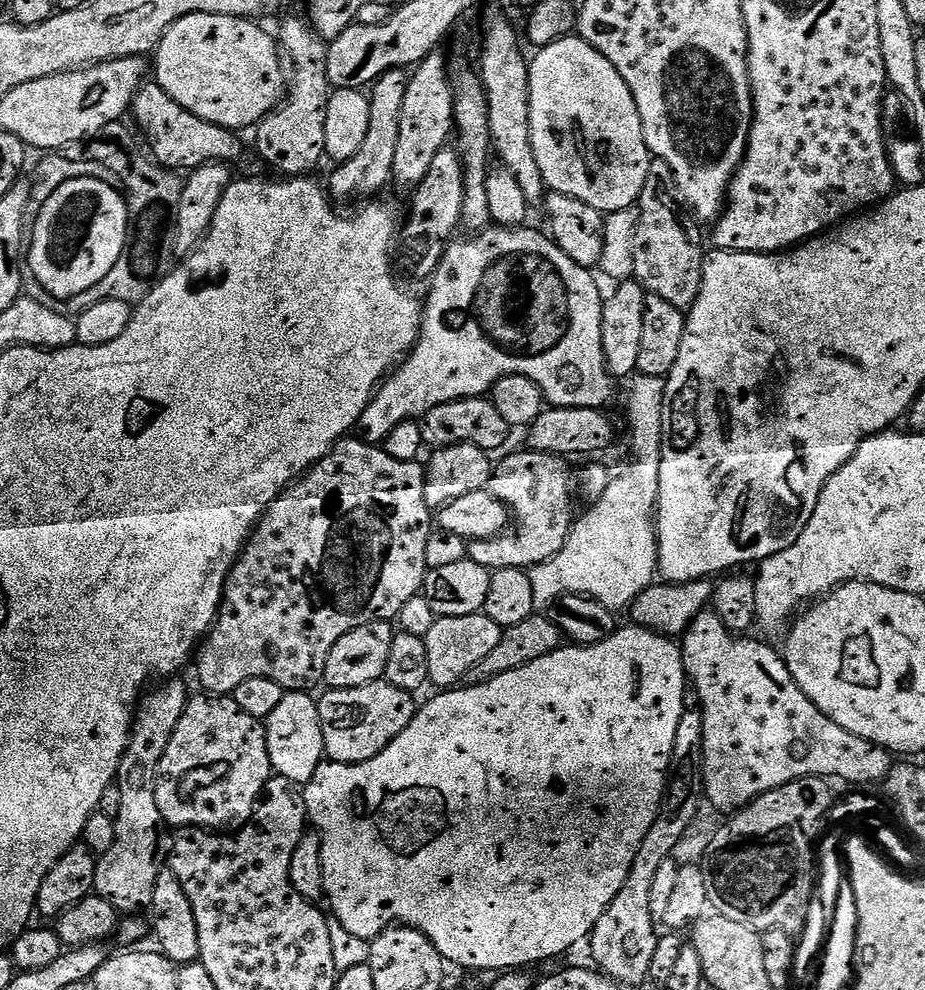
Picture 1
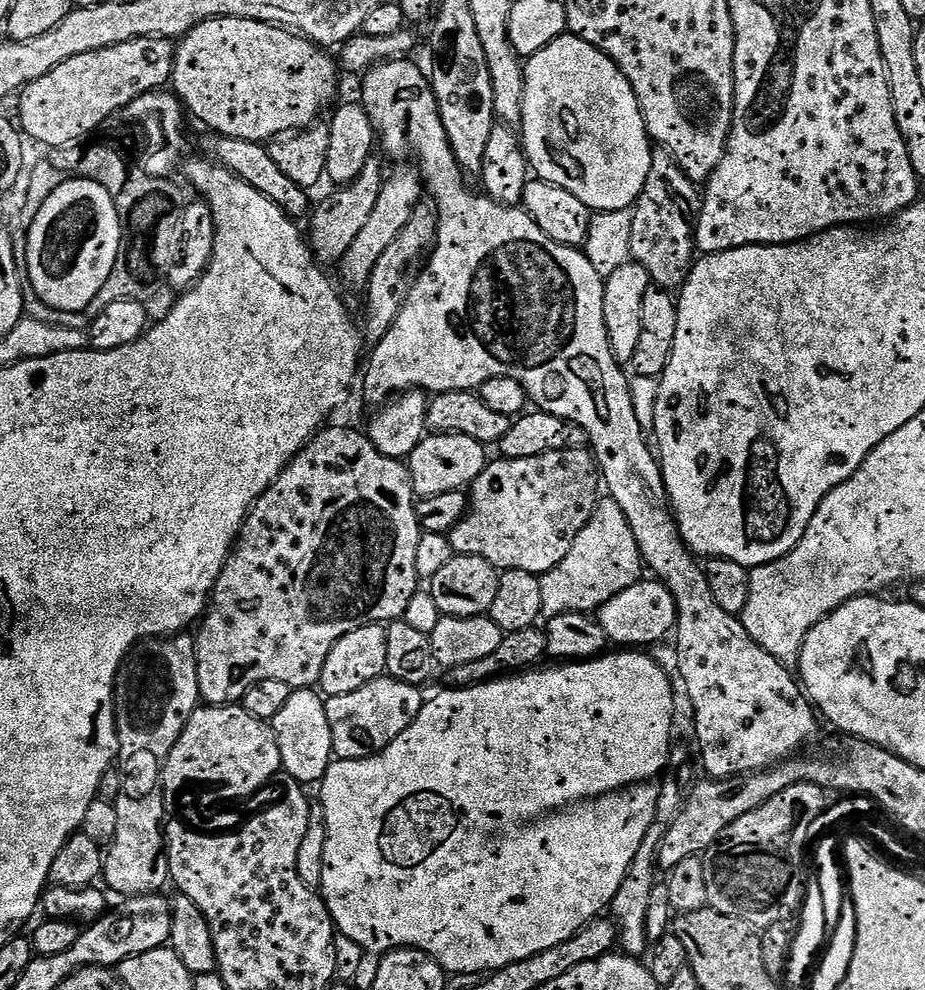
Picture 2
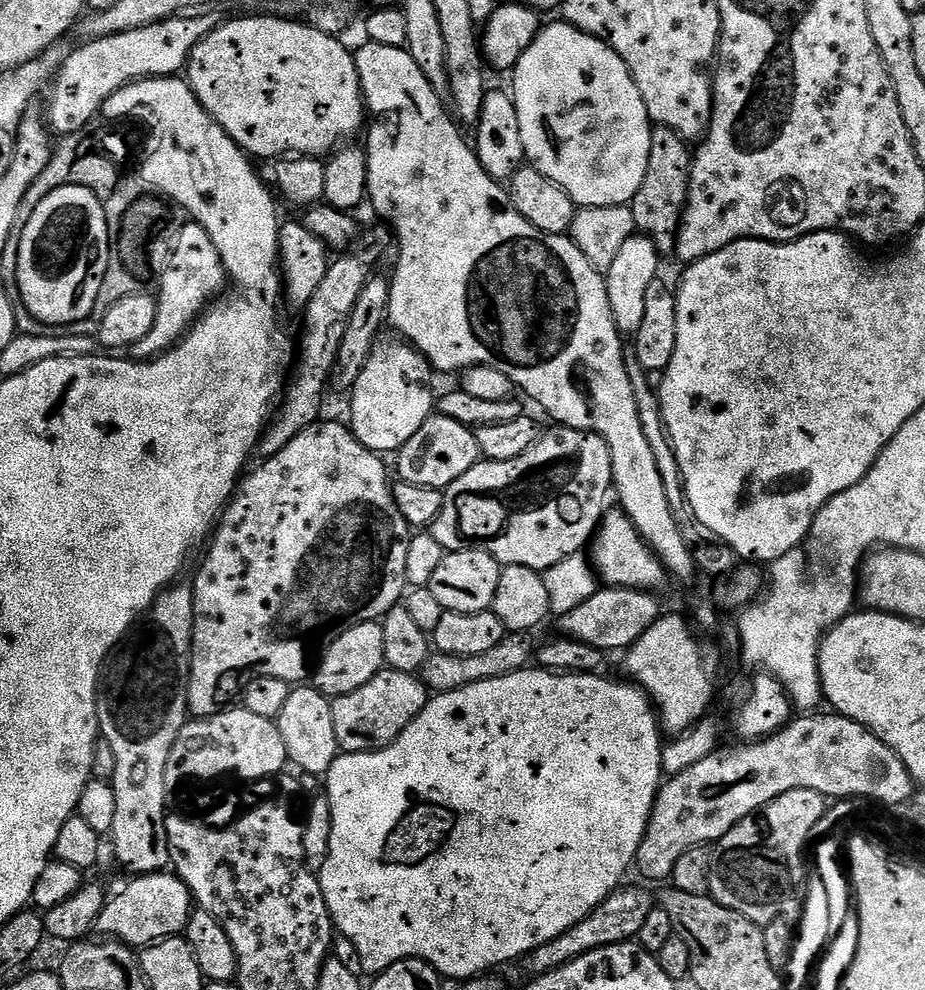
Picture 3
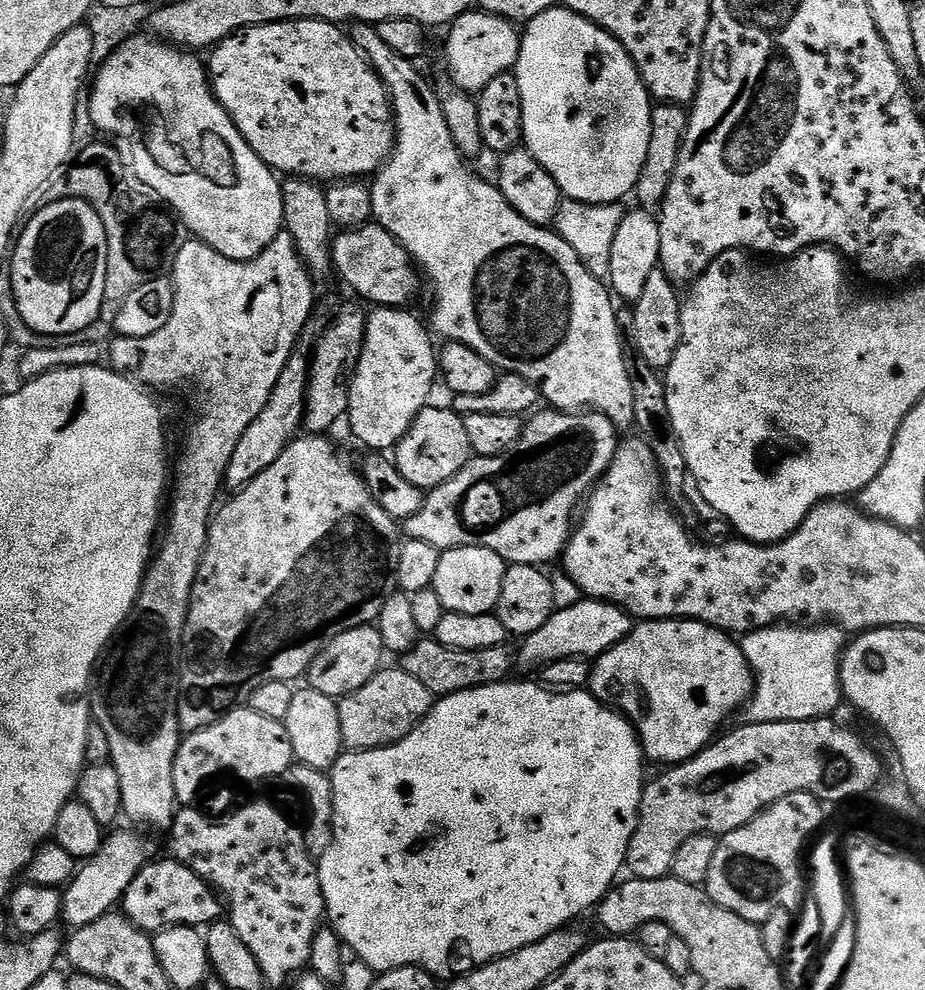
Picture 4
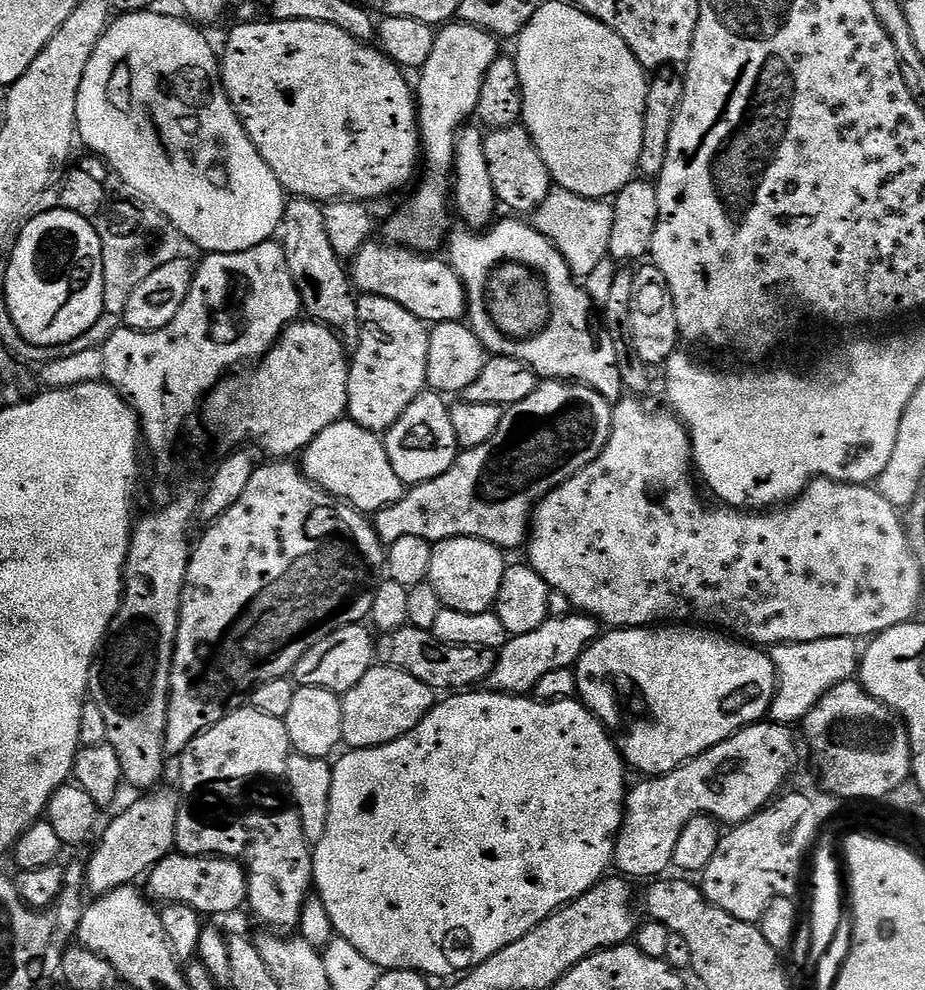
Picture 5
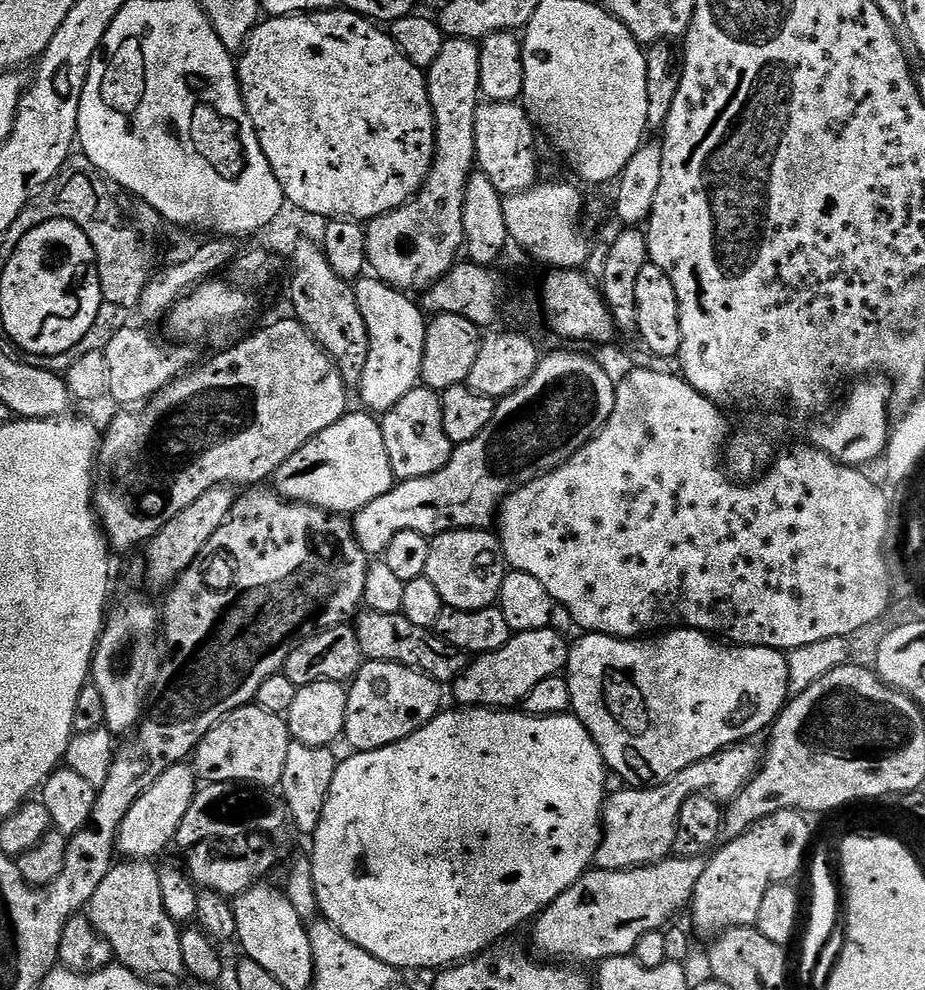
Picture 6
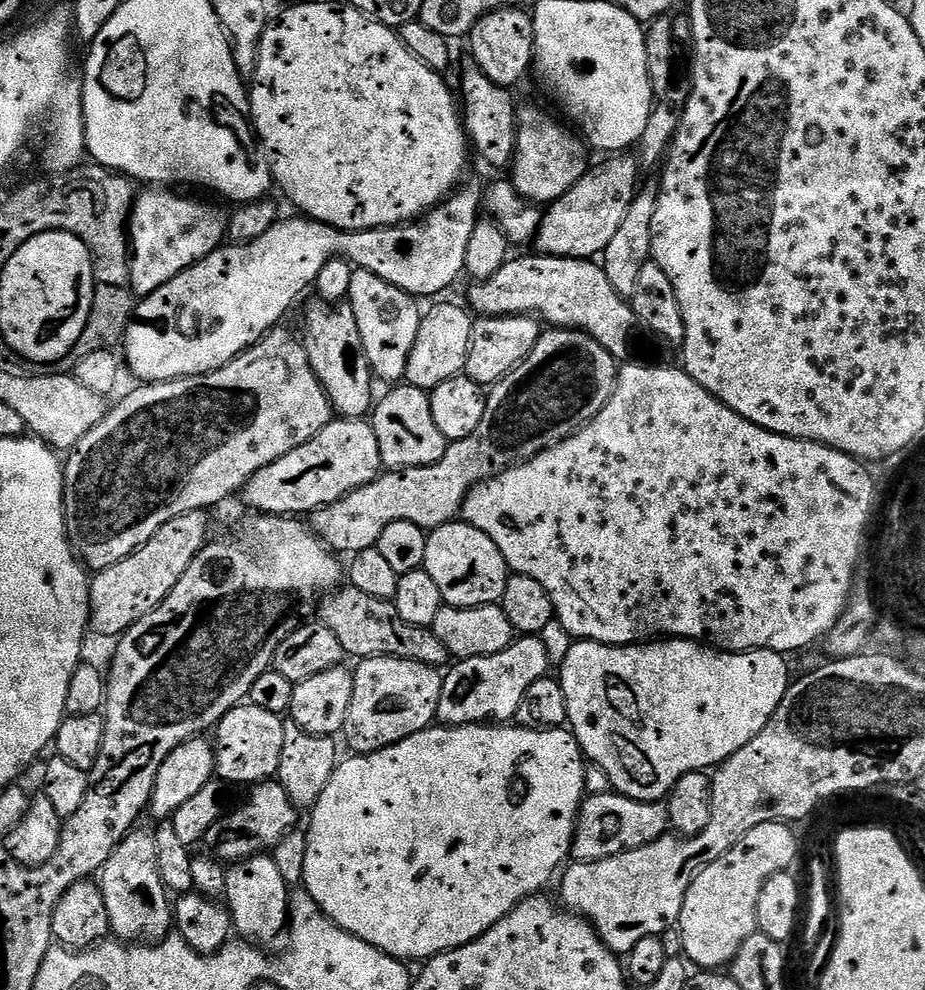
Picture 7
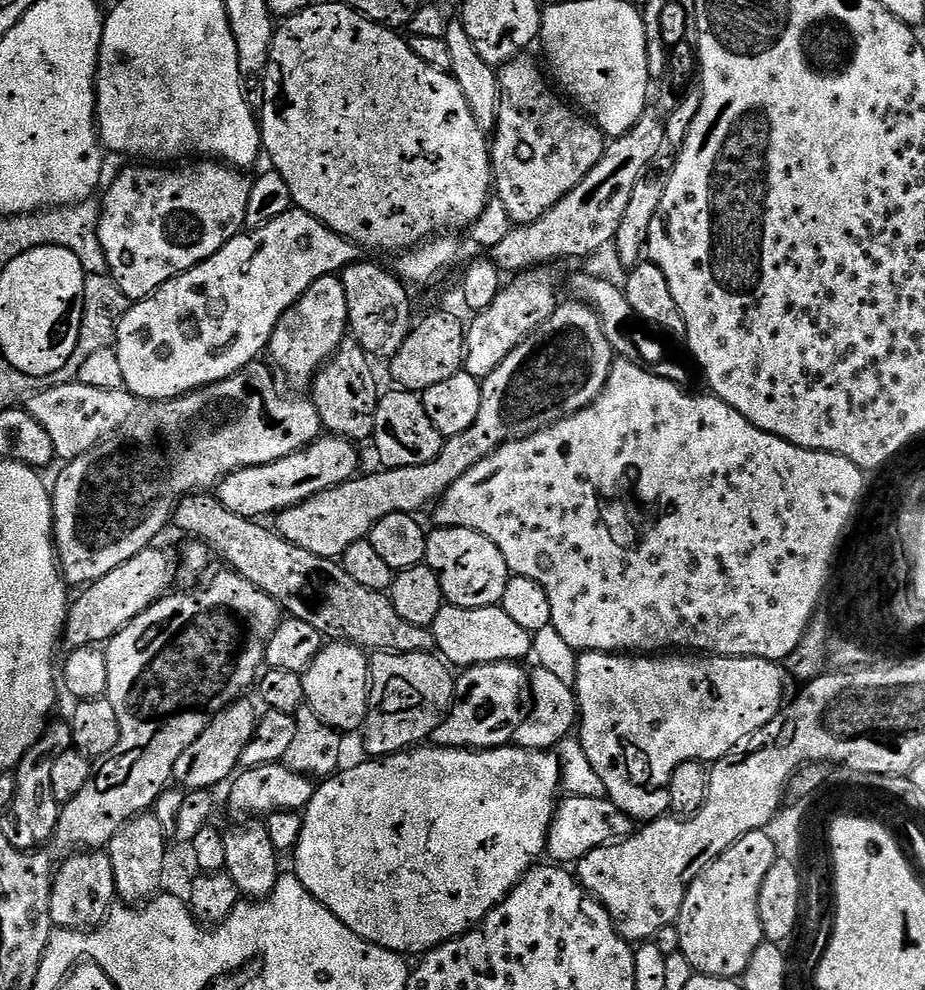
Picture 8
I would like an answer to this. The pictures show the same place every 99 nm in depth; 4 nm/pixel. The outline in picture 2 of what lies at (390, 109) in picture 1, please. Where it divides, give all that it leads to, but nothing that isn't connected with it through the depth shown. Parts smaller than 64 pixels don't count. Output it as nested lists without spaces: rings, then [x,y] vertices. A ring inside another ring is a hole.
[[[370,158],[360,167],[352,181],[337,187],[336,193],[329,200],[324,200],[317,206],[316,213],[312,216],[312,229],[307,229],[306,239],[321,266],[339,265],[346,250],[350,250],[354,238],[358,238],[362,226],[366,226],[366,221],[374,211],[374,205],[378,203],[378,194],[382,194],[385,175],[386,168],[376,158]]]

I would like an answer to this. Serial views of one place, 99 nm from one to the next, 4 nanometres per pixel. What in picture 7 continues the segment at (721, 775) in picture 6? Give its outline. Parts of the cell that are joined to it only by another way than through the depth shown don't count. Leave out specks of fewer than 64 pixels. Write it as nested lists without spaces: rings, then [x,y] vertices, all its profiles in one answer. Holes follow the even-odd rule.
[[[611,790],[600,792],[597,796],[589,795],[581,804],[580,813],[576,819],[571,859],[577,864],[598,862],[602,858],[638,850],[642,846],[662,839],[669,828],[667,803],[647,804],[641,800],[631,800]]]

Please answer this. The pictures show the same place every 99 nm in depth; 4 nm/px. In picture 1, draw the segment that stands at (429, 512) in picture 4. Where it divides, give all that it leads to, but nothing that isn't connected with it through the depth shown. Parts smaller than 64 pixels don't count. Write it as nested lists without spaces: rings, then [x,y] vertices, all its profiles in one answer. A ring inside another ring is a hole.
[[[512,452],[504,461],[495,465],[491,480],[488,481],[487,491],[494,494],[508,507],[509,513],[514,517],[513,530],[505,531],[492,540],[474,540],[469,543],[468,555],[478,566],[495,570],[498,568],[523,568],[530,570],[535,564],[546,562],[566,546],[566,538],[570,534],[574,523],[572,516],[572,492],[574,496],[574,472],[568,469],[567,459],[553,456],[551,452]]]

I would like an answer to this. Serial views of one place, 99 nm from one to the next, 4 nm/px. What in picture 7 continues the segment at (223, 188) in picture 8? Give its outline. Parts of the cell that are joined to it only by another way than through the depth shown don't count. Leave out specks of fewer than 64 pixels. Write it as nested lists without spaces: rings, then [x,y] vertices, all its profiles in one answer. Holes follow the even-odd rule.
[[[152,186],[137,195],[132,214],[128,217],[128,238],[130,241],[130,278],[128,283],[137,297],[149,296],[158,286],[170,282],[178,274],[182,274],[190,266],[194,266],[202,258],[206,258],[215,248],[225,243],[228,230],[227,211],[223,212],[216,204],[207,204],[204,200],[191,200],[188,196],[179,196],[179,191],[165,190],[160,186]]]

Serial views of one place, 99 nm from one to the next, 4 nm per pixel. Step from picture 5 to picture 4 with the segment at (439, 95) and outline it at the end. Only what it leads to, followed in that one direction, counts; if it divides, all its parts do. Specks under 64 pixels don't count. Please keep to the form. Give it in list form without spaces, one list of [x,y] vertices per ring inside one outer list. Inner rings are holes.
[[[469,10],[452,21],[447,32],[448,41],[444,44],[444,60],[448,63],[447,79],[461,91],[478,94],[491,80],[515,69],[520,57],[522,32],[513,21],[483,10]]]

